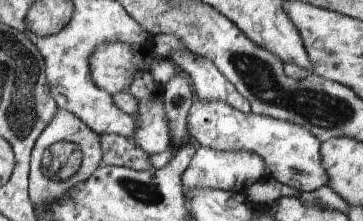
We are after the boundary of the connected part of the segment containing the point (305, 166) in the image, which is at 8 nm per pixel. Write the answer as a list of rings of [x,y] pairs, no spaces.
[[[194,97],[186,116],[190,140],[199,147],[216,151],[245,151],[261,157],[265,177],[297,188],[301,193],[318,189],[327,182],[327,175],[320,163],[320,142],[307,129],[295,123],[273,117],[239,112],[220,100],[199,101]]]

